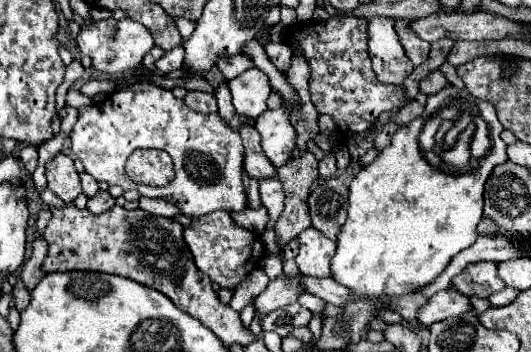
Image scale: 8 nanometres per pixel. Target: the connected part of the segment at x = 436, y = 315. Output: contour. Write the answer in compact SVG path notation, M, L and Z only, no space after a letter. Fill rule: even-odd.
M446 288L444 292L438 292L428 298L424 306L418 308L418 320L424 326L432 326L434 322L440 322L444 318L456 316L456 314L466 314L470 312L470 300L458 294L454 288Z

